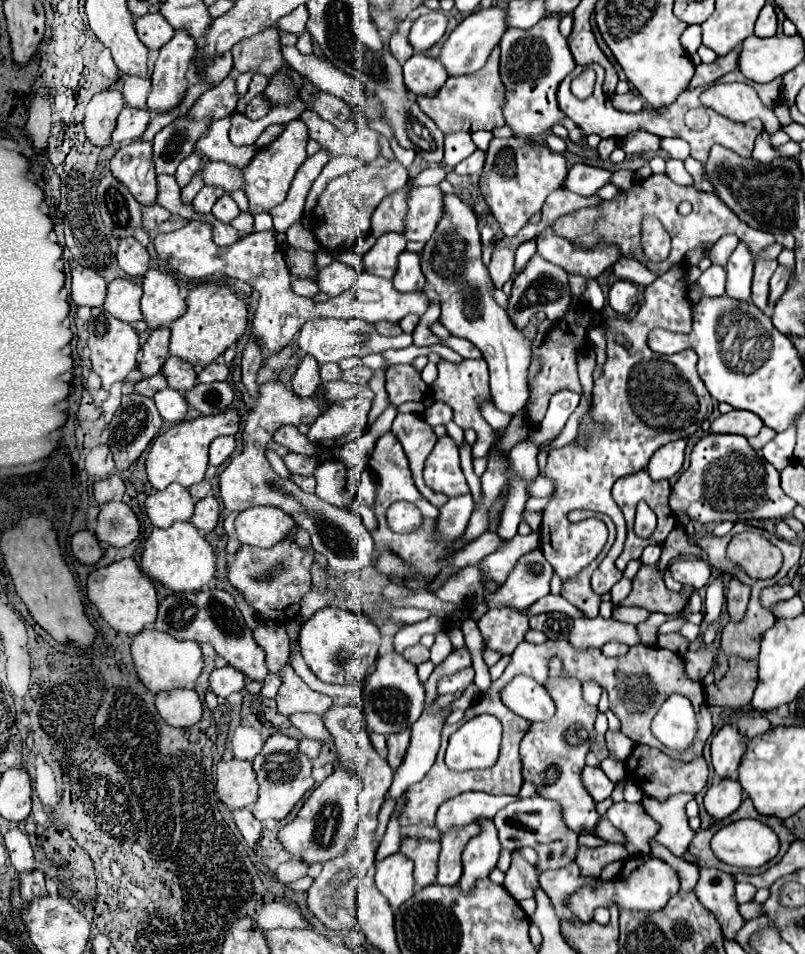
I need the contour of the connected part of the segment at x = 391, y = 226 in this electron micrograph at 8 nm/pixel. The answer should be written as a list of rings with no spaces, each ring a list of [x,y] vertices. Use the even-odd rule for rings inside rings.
[[[407,182],[405,188],[393,192],[379,204],[375,210],[375,216],[371,220],[371,236],[379,238],[385,232],[403,232],[405,216],[407,216],[407,196],[413,188],[411,182]]]

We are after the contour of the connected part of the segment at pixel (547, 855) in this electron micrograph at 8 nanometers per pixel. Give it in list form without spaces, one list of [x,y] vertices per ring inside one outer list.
[[[531,796],[517,800],[503,810],[499,810],[493,818],[499,830],[499,842],[503,848],[513,850],[519,846],[531,846],[539,854],[539,870],[545,872],[549,868],[563,868],[575,860],[577,852],[577,832],[573,832],[565,820],[563,810],[555,800],[547,800],[543,796]]]

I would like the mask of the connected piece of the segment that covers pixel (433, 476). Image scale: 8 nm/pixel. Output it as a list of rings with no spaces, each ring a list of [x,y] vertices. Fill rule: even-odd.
[[[451,436],[439,438],[439,444],[427,458],[425,484],[435,492],[445,494],[447,498],[469,494],[469,486],[459,464],[459,450]]]

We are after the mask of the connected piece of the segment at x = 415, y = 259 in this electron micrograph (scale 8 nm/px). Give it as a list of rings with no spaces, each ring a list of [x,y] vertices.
[[[403,252],[399,256],[399,264],[397,264],[397,272],[393,276],[393,284],[399,292],[413,292],[413,290],[423,290],[425,286],[425,276],[421,272],[421,264],[419,264],[419,254],[413,252]]]

